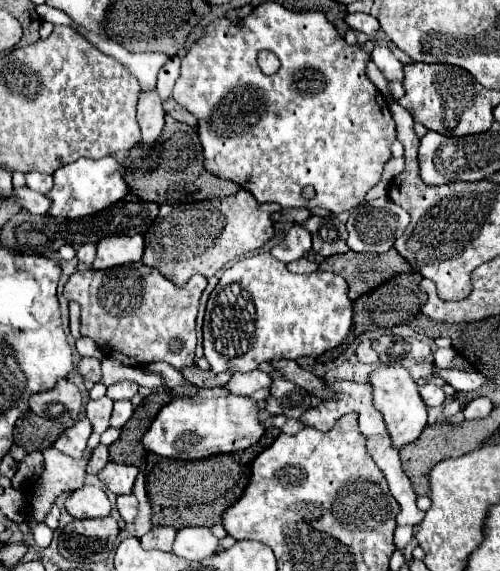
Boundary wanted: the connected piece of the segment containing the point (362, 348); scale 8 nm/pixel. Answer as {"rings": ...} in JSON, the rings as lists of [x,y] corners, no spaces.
{"rings":[[[362,340],[356,348],[356,358],[360,362],[366,362],[366,364],[376,364],[378,362],[378,354],[372,350],[370,346],[370,340]]]}

